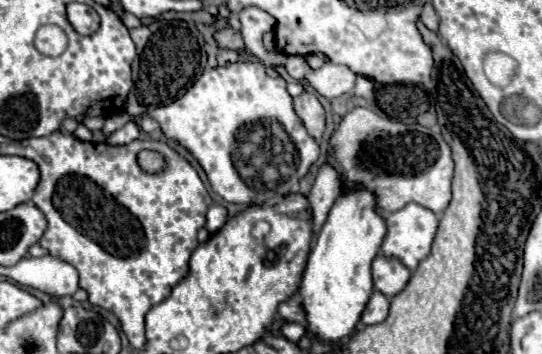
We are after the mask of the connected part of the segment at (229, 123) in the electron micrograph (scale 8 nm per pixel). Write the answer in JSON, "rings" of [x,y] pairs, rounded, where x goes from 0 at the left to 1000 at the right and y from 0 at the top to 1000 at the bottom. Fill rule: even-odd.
{"rings":[[[476,172],[384,195],[339,274],[284,308],[277,325],[295,347],[310,393],[328,398],[365,449],[391,540],[421,573],[469,579],[509,568],[531,551],[590,444],[587,404],[568,387],[539,308],[528,229],[494,218]]]}

